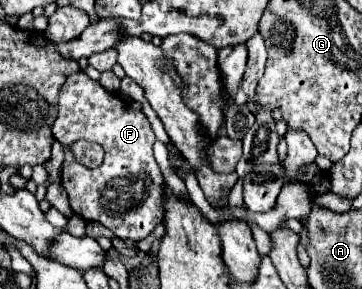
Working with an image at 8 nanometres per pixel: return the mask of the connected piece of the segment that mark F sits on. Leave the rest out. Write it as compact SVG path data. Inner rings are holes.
M78 71L70 75L60 89L54 137L62 145L86 139L100 143L104 149L104 161L94 169L74 161L70 151L66 153L62 163L62 185L68 191L70 207L76 215L106 225L120 239L140 241L156 229L164 219L166 181L152 151L156 135L142 111L128 107L116 93L106 91L98 81Z

